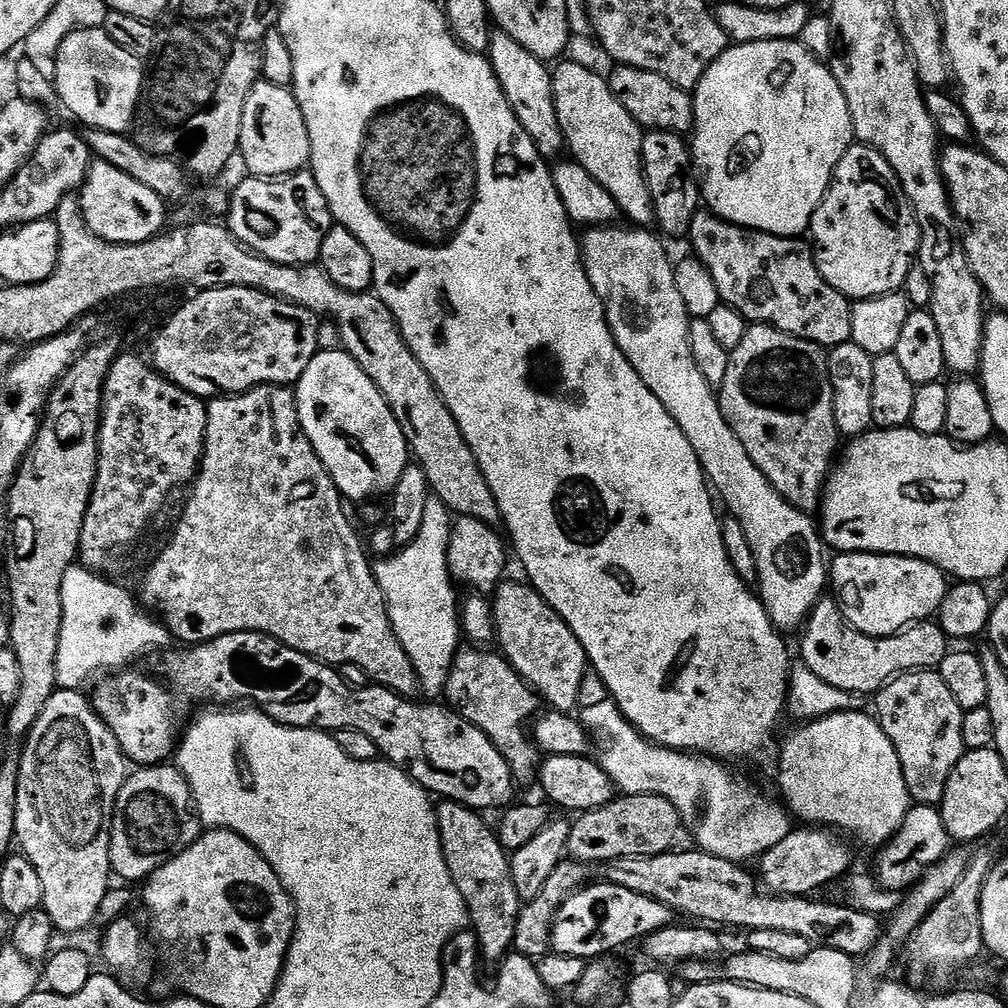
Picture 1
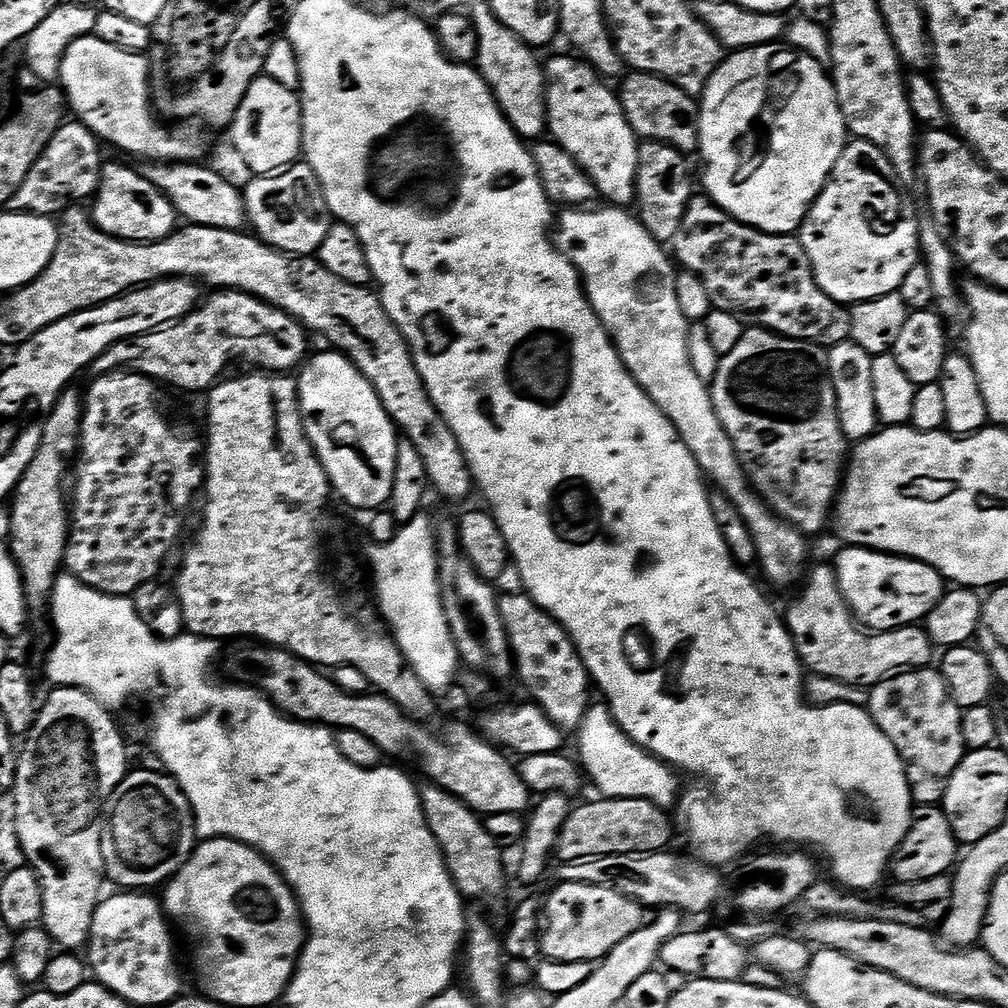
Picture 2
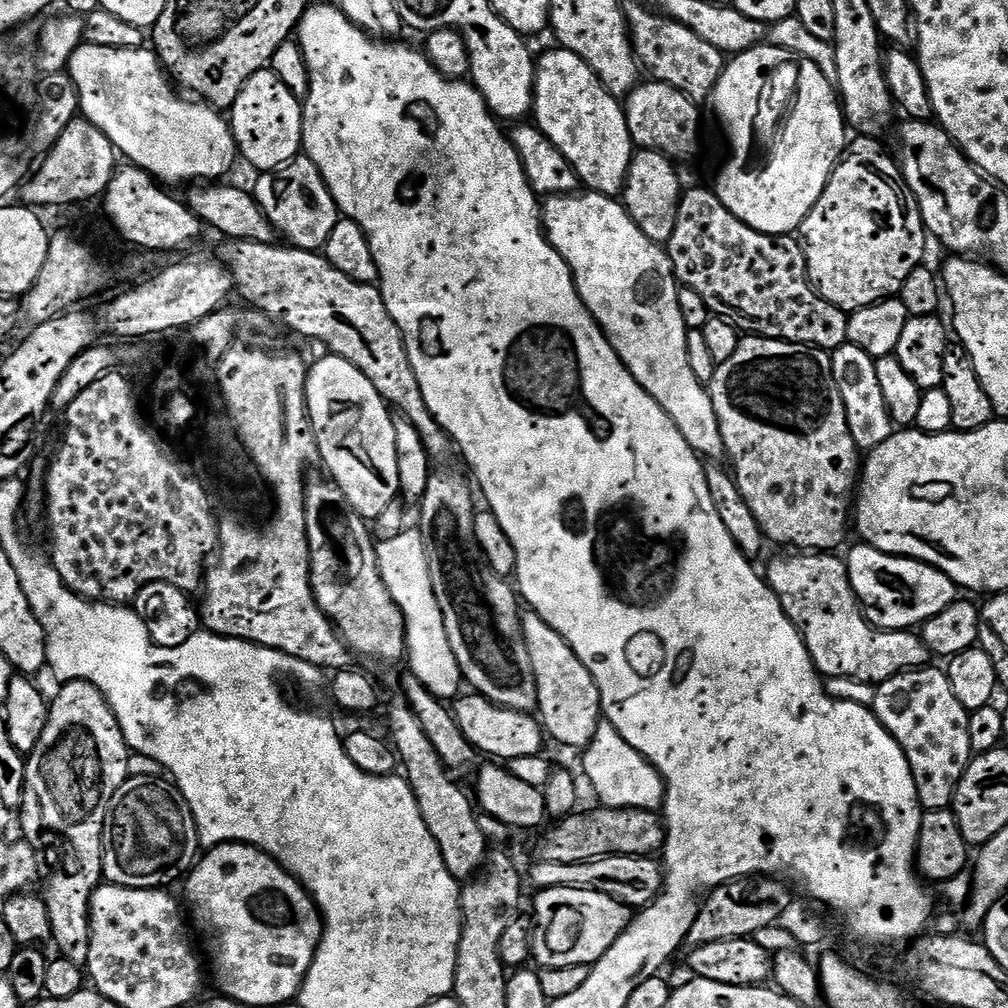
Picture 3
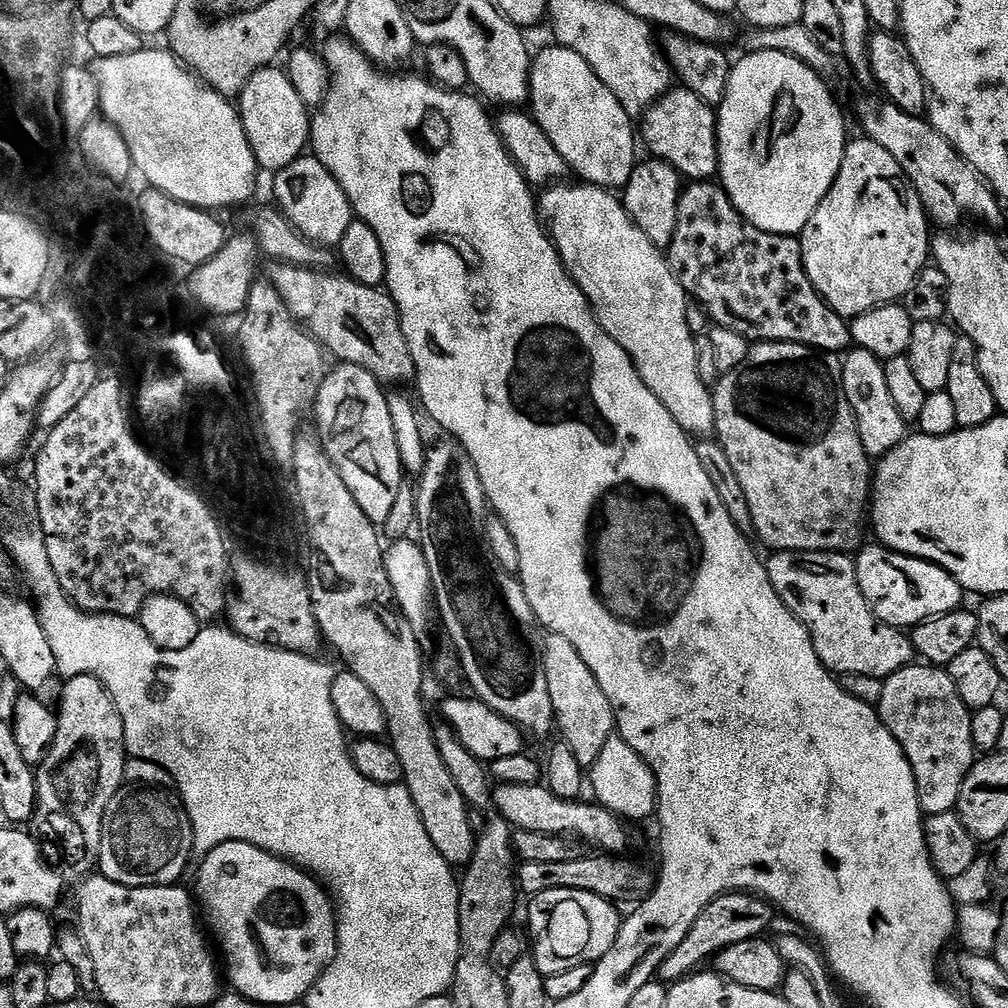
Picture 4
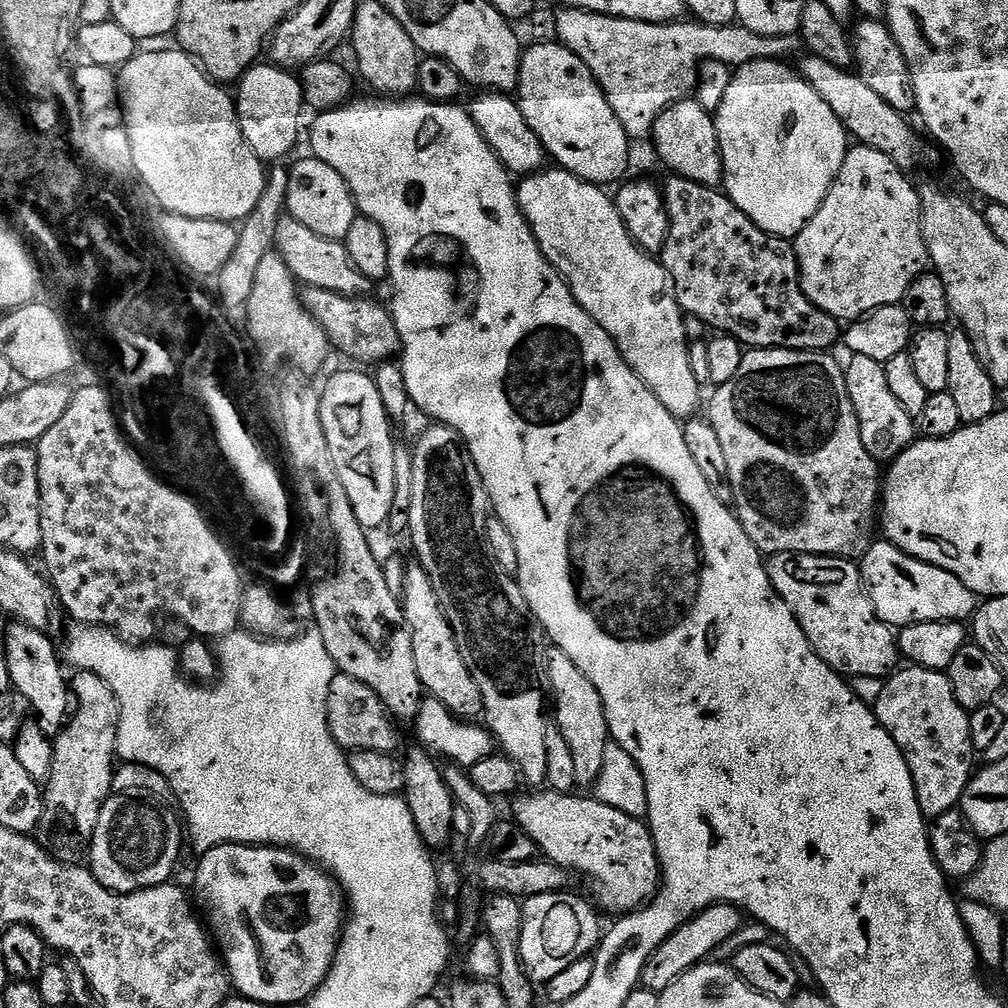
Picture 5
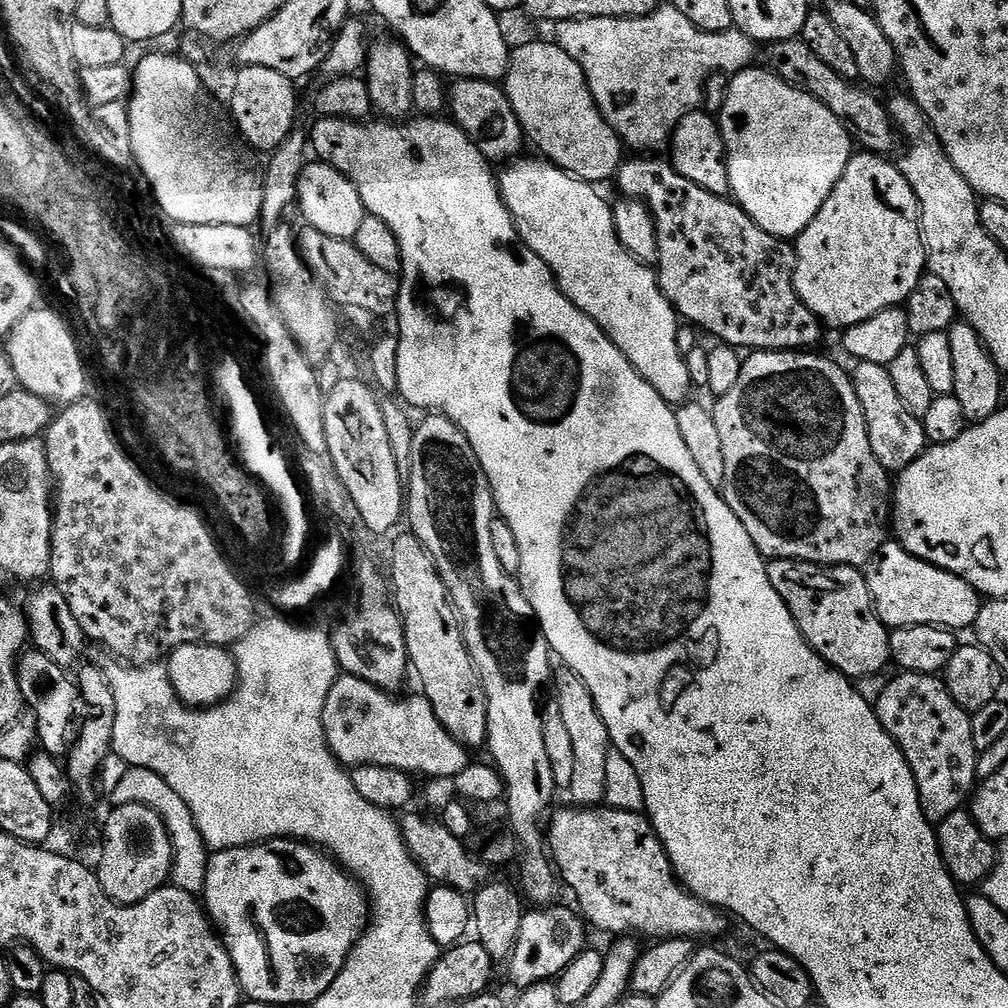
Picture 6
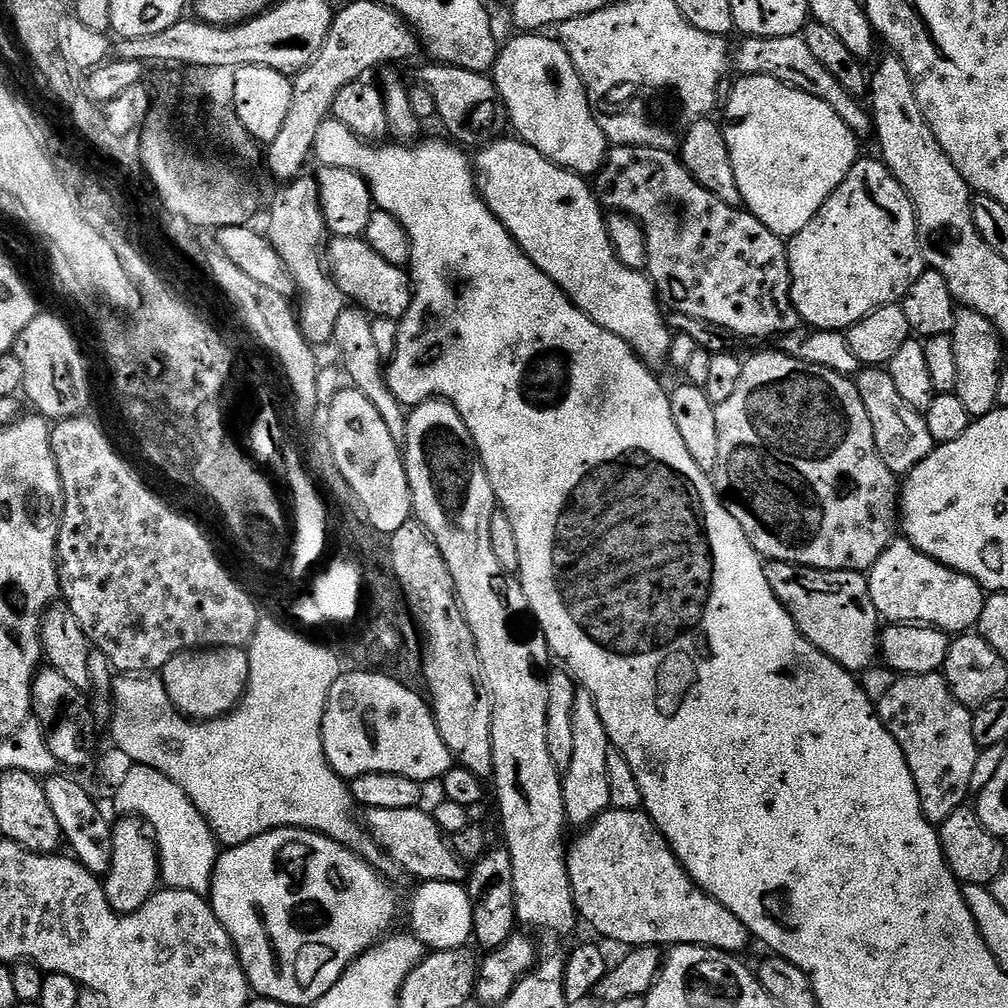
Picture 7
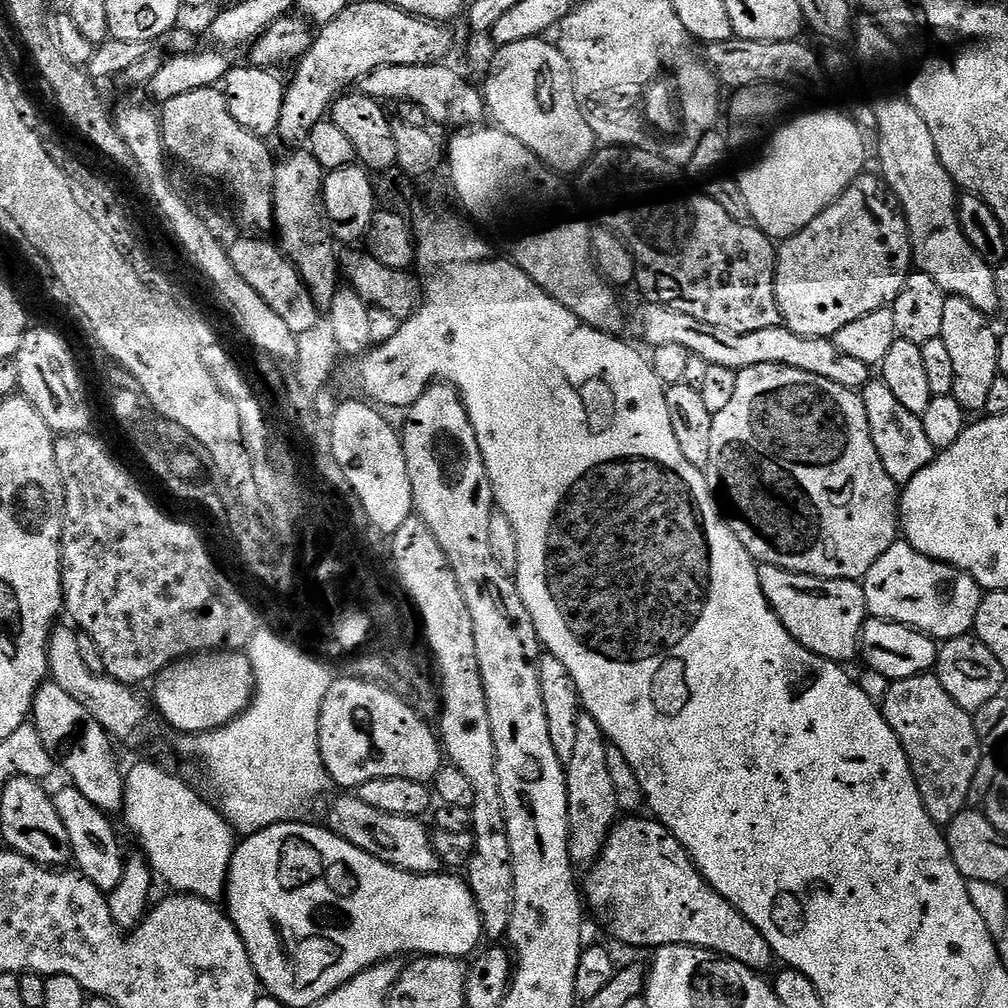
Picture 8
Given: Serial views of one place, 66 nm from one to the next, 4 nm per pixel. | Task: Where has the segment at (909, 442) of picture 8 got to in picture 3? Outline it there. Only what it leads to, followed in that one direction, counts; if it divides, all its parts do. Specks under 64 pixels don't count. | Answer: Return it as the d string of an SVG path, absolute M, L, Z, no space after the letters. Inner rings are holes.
M843 344L841 348L831 349L832 369L834 370L834 382L838 382L838 394L842 394L842 406L846 406L846 418L850 422L850 438L854 438L857 448L861 453L873 452L886 438L890 438L894 431L894 425L890 414L886 410L886 398L882 398L882 389L878 383L878 370L876 360L866 350L858 350L853 344Z

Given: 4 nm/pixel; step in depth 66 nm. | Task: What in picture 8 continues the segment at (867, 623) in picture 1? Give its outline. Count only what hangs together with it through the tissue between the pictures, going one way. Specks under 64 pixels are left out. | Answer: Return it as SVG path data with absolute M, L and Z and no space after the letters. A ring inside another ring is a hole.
M897 542L870 566L870 574L862 581L869 617L878 620L889 620L895 624L905 624L908 628L916 628L937 642L953 640L959 636L967 636L975 629L978 618L978 606L982 599L982 589L976 580L961 568L953 564L944 564L941 560L931 560L926 554L914 550L907 542Z

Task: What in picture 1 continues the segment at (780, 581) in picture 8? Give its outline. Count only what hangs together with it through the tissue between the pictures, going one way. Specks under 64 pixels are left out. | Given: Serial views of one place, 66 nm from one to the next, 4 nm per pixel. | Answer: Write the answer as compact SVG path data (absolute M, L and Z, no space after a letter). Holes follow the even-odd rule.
M822 598L812 608L802 629L799 659L822 682L840 690L875 694L906 672L936 670L948 656L950 641L936 622L917 622L895 636L863 636L844 618L839 603Z

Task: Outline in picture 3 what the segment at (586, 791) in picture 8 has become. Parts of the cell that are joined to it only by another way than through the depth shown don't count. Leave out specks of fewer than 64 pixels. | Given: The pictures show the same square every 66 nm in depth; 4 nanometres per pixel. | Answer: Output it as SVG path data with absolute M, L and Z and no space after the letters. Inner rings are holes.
M525 611L521 615L522 634L526 638L526 651L530 654L530 666L534 666L534 682L538 686L538 719L543 731L568 748L583 750L594 738L602 723L600 691L586 666L574 654L574 650L536 612Z

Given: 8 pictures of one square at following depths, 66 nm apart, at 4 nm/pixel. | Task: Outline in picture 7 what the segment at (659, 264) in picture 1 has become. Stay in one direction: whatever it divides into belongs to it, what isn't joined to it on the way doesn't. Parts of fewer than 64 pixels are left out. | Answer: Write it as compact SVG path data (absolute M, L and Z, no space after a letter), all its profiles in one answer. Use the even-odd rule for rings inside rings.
M501 138L481 147L480 157L475 157L476 186L484 205L500 219L500 225L526 253L530 262L534 262L534 266L538 266L538 270L542 270L542 274L546 274L546 278L550 278L576 307L602 326L602 330L622 338L622 342L631 346L643 363L649 366L664 364L668 359L673 333L666 323L666 316L664 320L665 313L656 299L656 289L643 271L627 268L617 259L608 238L605 209L589 181L575 172L569 172L567 168L559 168L523 140L508 139Z

